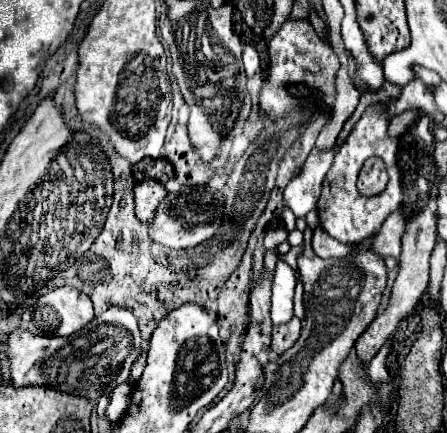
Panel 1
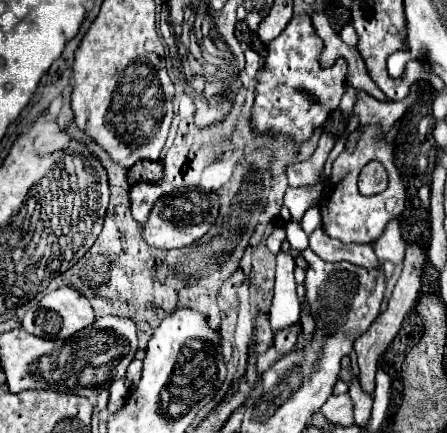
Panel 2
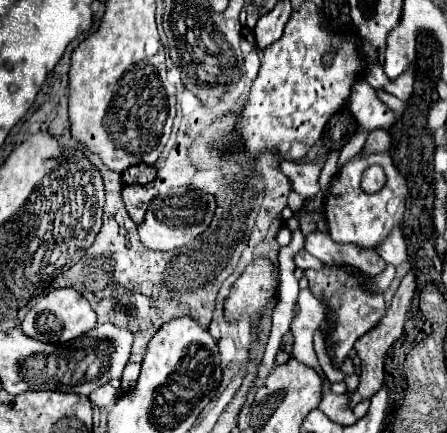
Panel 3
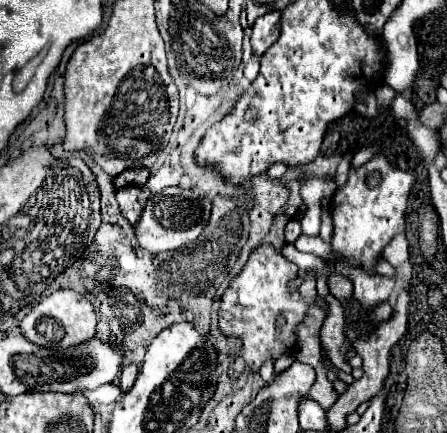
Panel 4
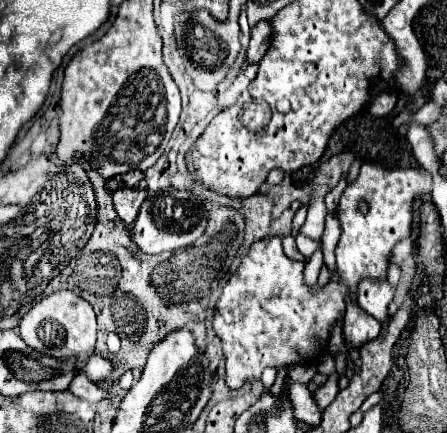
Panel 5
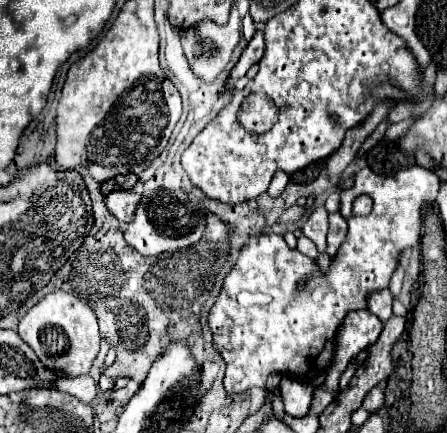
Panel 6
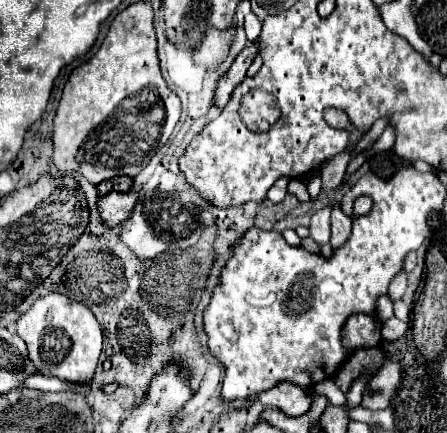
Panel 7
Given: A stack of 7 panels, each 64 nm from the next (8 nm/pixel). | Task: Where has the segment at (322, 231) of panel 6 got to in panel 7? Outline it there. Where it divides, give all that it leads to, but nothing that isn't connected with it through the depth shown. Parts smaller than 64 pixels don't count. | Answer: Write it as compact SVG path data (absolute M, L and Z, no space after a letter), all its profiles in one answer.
M322 208L322 210L316 210L310 218L310 224L308 224L308 230L310 230L310 236L320 244L328 244L330 240L330 208Z

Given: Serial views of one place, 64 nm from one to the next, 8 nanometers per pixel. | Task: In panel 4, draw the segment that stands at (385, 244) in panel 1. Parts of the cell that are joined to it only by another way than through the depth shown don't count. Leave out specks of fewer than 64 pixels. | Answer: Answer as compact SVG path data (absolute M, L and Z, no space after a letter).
M404 234L400 236L394 236L392 242L384 248L384 254L382 254L384 260L388 260L392 266L400 266L402 262L408 260L408 240Z

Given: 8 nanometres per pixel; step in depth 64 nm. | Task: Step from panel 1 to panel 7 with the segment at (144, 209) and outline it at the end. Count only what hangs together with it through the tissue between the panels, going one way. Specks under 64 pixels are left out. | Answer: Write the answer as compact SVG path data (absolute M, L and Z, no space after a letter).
M112 190L106 196L98 198L98 208L100 208L100 214L104 216L104 222L108 222L108 226L120 226L132 214L136 200L138 200L136 192Z

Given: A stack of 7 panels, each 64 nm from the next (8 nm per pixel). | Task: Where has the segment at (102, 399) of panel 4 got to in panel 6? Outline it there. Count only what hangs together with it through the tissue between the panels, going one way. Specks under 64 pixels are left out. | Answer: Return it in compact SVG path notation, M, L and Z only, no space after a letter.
M84 374L84 376L78 376L78 378L62 378L56 382L58 390L64 390L72 396L76 396L78 400L84 400L84 402L92 402L98 394L98 386L96 382L92 380L90 374Z

